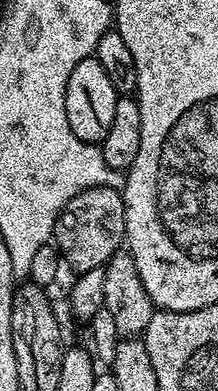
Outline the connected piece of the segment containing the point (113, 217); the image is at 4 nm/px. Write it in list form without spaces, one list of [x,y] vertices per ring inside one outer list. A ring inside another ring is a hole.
[[[103,185],[90,187],[74,195],[74,199],[70,199],[70,203],[66,203],[66,207],[58,215],[52,236],[63,264],[68,264],[73,269],[73,274],[79,275],[103,269],[115,253],[121,252],[125,244],[125,227],[123,192]]]

